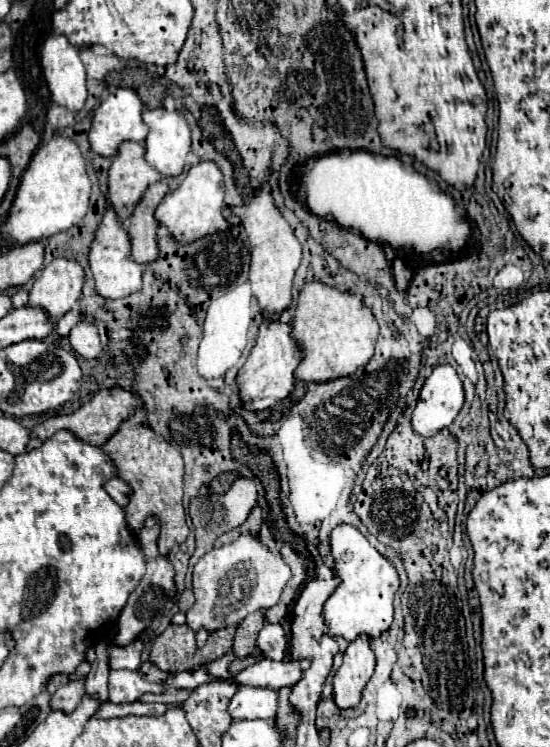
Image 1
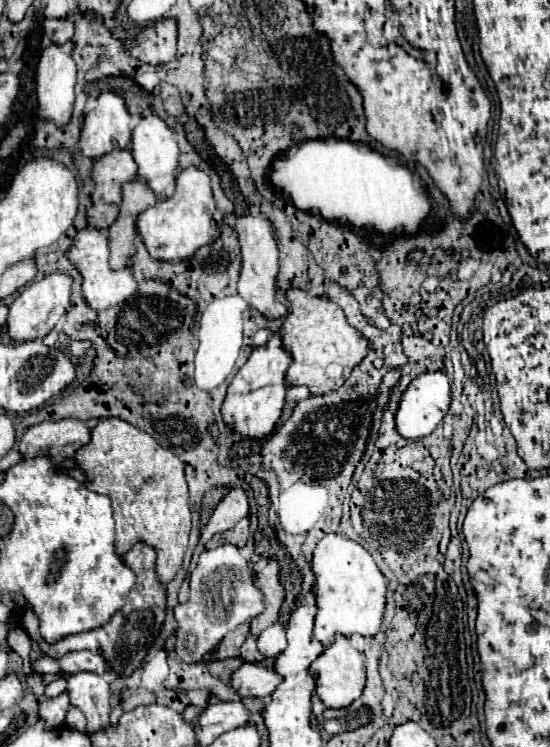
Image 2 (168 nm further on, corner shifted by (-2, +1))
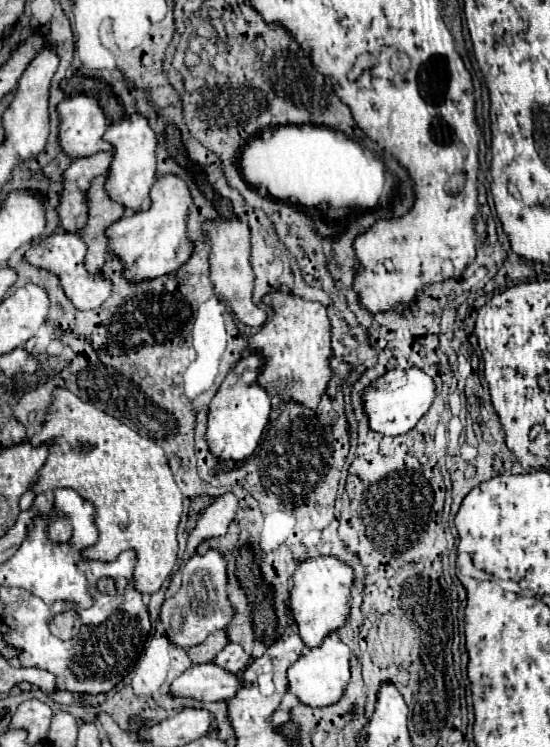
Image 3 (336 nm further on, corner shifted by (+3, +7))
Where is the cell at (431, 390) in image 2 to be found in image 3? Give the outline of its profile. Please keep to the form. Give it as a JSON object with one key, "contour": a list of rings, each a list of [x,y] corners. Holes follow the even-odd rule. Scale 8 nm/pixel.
{"contour":[[[392,369],[378,377],[372,385],[362,391],[364,413],[368,417],[368,427],[382,435],[402,435],[416,427],[422,415],[430,409],[434,401],[434,381],[420,369]]]}

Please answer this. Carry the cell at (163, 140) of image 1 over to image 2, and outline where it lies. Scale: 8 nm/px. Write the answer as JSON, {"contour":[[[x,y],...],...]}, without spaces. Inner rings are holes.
{"contour":[[[157,115],[141,117],[137,127],[133,129],[131,139],[131,151],[133,159],[139,167],[139,177],[147,181],[147,185],[159,195],[159,199],[167,199],[175,191],[175,179],[177,179],[177,167],[179,167],[179,145],[175,139],[175,133],[167,127],[167,123]]]}

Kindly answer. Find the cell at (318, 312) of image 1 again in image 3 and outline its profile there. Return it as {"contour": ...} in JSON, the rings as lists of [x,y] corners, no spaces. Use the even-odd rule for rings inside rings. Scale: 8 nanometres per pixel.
{"contour":[[[292,293],[266,295],[264,303],[272,307],[272,317],[248,339],[250,351],[264,359],[264,367],[258,371],[258,385],[266,389],[270,397],[278,395],[280,399],[294,399],[308,409],[316,409],[332,377],[328,367],[332,349],[326,309],[320,303],[304,301]]]}

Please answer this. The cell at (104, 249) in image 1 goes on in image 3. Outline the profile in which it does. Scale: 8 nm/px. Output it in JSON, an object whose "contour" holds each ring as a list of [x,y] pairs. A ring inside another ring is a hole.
{"contour":[[[58,231],[58,233],[50,235],[38,243],[32,243],[32,247],[24,253],[24,261],[28,265],[34,265],[38,269],[46,269],[52,275],[56,275],[60,279],[62,291],[72,301],[72,305],[80,311],[86,311],[86,309],[94,309],[94,307],[102,305],[102,301],[106,301],[106,297],[110,295],[112,285],[110,285],[110,281],[100,279],[100,275],[86,273],[84,255],[86,255],[86,245],[76,233]]]}

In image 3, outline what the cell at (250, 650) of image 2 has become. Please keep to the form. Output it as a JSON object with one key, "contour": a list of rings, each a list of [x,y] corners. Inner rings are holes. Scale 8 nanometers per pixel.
{"contour":[[[228,643],[216,657],[214,657],[214,665],[230,671],[230,673],[242,673],[246,669],[246,663],[248,663],[248,655],[244,653],[244,649],[240,645],[234,645],[234,643]]]}

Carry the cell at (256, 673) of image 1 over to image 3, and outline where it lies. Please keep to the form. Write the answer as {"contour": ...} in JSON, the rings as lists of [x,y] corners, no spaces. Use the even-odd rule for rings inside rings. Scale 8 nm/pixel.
{"contour":[[[206,663],[206,665],[194,665],[190,669],[186,669],[180,677],[176,677],[170,685],[170,693],[174,697],[186,697],[186,699],[194,699],[194,701],[228,701],[230,697],[234,697],[234,693],[238,691],[240,679],[224,669],[218,669],[214,663]]]}

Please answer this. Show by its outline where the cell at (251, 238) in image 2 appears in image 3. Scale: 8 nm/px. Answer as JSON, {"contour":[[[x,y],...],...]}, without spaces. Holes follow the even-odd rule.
{"contour":[[[228,219],[228,221],[208,221],[202,225],[204,235],[208,235],[212,243],[212,251],[208,257],[210,263],[210,281],[214,285],[214,293],[220,297],[226,307],[236,315],[236,319],[250,327],[260,327],[266,321],[266,313],[252,303],[252,265],[250,265],[250,229],[242,225],[242,221]]]}

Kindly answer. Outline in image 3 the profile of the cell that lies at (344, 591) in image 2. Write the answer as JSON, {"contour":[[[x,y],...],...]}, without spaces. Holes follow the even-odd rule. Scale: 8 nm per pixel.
{"contour":[[[322,555],[316,559],[308,559],[298,565],[294,577],[294,585],[290,589],[290,611],[292,619],[298,625],[300,637],[308,649],[322,645],[322,639],[336,631],[338,627],[344,625],[346,615],[348,615],[348,595],[350,595],[350,585],[352,585],[352,569],[338,561],[336,557]]]}

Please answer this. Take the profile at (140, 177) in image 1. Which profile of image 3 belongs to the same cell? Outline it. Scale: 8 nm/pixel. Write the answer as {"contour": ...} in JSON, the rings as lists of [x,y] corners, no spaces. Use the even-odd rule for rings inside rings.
{"contour":[[[96,153],[90,157],[74,159],[70,167],[62,173],[64,189],[60,193],[58,217],[60,227],[68,233],[78,233],[86,225],[86,203],[84,195],[90,187],[90,181],[98,175],[104,175],[110,169],[112,153]]]}

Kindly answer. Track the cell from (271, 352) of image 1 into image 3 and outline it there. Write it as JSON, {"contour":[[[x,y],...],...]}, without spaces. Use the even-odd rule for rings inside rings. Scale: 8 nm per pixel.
{"contour":[[[254,353],[240,359],[238,365],[226,375],[224,383],[220,385],[218,393],[214,395],[210,409],[208,409],[208,425],[206,425],[206,443],[210,453],[228,461],[244,461],[248,459],[262,437],[264,427],[268,425],[270,415],[270,397],[268,393],[256,383],[258,371],[262,367],[262,359]]]}

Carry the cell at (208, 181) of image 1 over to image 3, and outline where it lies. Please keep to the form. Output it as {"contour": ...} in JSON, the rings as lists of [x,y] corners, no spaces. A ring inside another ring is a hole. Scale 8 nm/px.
{"contour":[[[164,175],[156,179],[150,189],[150,209],[140,213],[124,213],[114,225],[106,229],[108,249],[122,261],[122,275],[130,283],[152,281],[180,269],[192,255],[192,241],[186,235],[188,207],[192,205],[188,185],[176,175]]]}

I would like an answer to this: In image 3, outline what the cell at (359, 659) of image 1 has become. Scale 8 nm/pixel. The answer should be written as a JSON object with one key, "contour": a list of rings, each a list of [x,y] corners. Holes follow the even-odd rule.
{"contour":[[[328,635],[320,647],[308,649],[288,669],[288,691],[308,707],[326,707],[340,701],[346,683],[350,681],[350,649],[336,635]]]}

